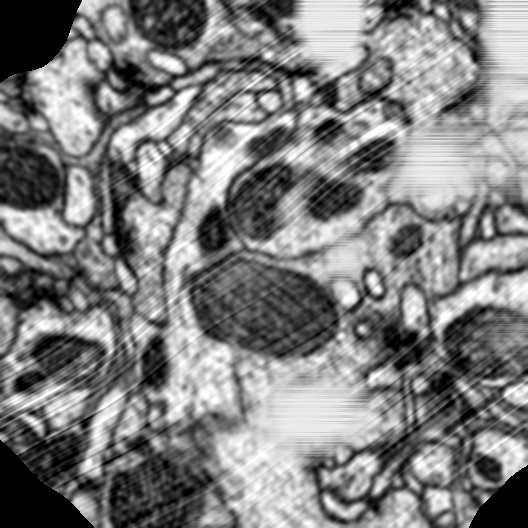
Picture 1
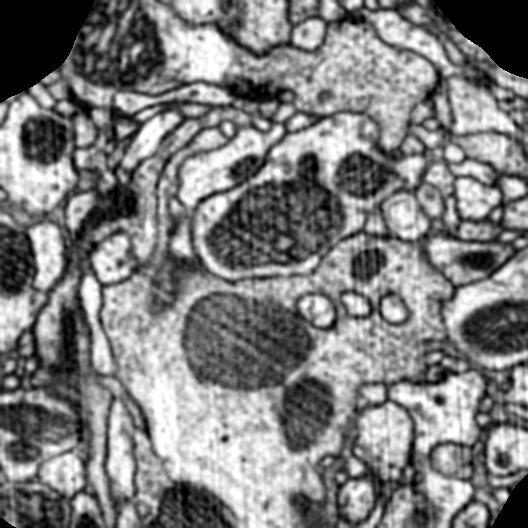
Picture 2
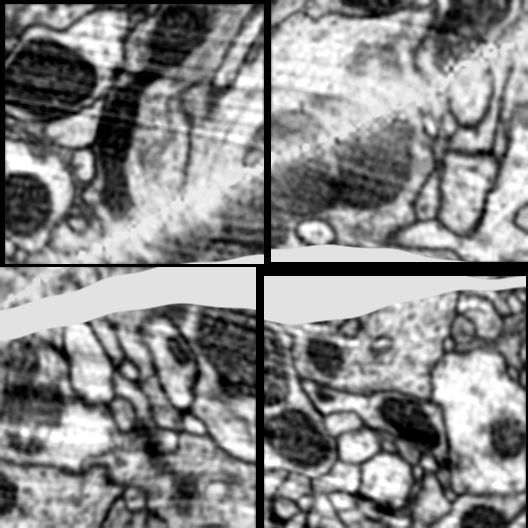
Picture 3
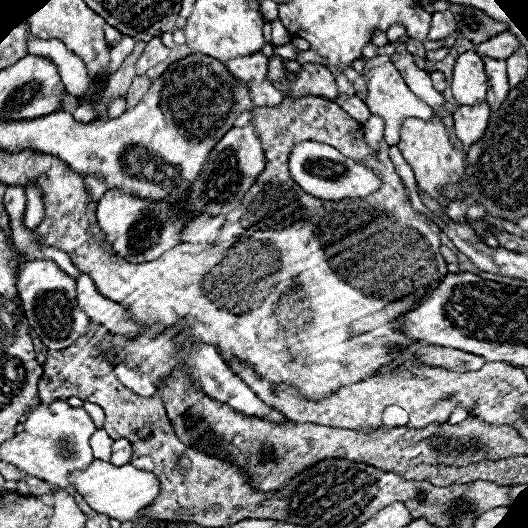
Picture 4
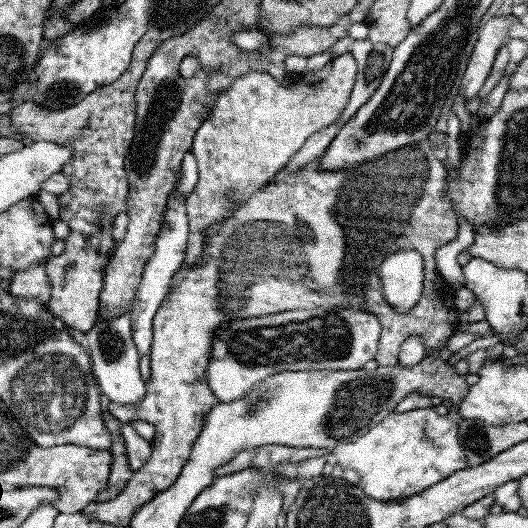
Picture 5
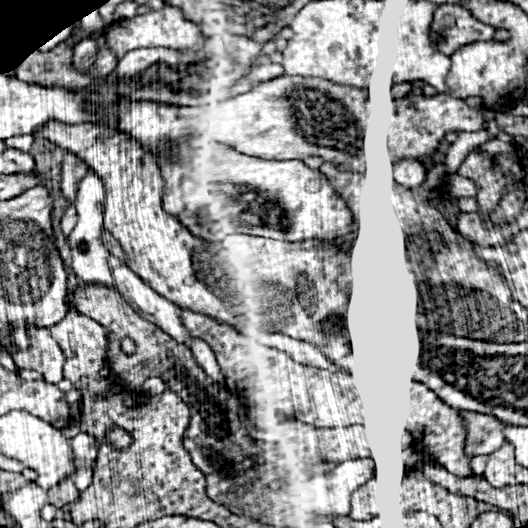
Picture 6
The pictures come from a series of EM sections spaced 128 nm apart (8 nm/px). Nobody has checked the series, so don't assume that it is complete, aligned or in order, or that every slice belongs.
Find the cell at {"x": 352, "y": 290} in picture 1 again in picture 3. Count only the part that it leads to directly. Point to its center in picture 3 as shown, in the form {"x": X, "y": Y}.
{"x": 315, "y": 232}

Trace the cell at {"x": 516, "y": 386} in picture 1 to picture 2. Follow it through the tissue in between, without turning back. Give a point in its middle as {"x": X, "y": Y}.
{"x": 527, "y": 380}

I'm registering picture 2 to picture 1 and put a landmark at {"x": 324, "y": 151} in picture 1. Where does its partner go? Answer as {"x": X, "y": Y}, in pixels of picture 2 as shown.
{"x": 295, "y": 177}

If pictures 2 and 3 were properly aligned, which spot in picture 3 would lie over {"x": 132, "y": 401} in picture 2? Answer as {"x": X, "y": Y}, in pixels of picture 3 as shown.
{"x": 248, "y": 50}

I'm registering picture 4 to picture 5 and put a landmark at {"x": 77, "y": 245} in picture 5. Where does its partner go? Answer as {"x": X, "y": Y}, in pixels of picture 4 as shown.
{"x": 91, "y": 401}

